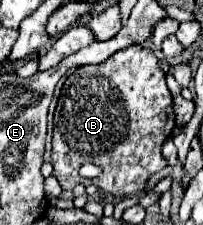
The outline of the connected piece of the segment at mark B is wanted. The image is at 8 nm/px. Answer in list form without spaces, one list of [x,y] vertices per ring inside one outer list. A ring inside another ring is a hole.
[[[129,45],[99,65],[77,67],[63,83],[53,125],[53,177],[69,191],[75,185],[95,183],[113,197],[141,193],[147,189],[149,177],[167,167],[161,147],[173,127],[173,97],[157,57],[149,47]],[[115,107],[123,113],[123,123],[115,121]],[[87,161],[103,167],[103,173],[95,179],[83,179],[79,167]]]

